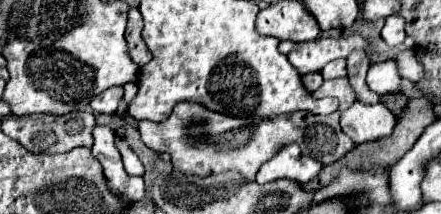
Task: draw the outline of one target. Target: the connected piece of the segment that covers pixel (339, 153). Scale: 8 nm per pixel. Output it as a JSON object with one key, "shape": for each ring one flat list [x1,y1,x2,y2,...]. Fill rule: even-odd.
{"shape":[[332,79,324,81,322,87,312,93,314,97,338,97,340,107,332,115,310,115,304,111,292,115,278,115,272,119,238,119,228,117,216,111,202,107,200,103,182,101,174,107,172,115,164,123,154,121,140,121,138,131,142,131,142,141,156,153,168,153,174,165,174,171,182,173,196,173,196,175,214,175,224,173,230,169,240,171,248,181,254,181,256,171,264,161,268,161,274,151,288,143,298,143,302,153,322,161,324,165,334,163,336,159,344,157,352,147,352,139,342,133,340,129,340,113,346,111,354,101,356,95,348,83,348,79]]}

